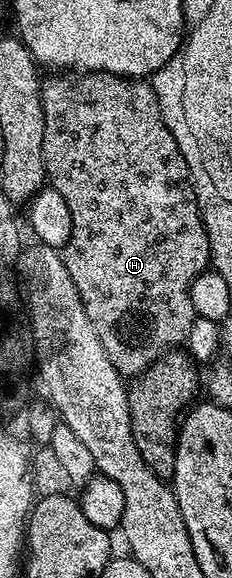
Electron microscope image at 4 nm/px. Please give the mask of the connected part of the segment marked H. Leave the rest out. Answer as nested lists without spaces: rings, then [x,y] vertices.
[[[88,71],[80,75],[49,75],[49,78],[44,78],[41,87],[41,99],[46,119],[42,135],[45,176],[51,188],[63,195],[67,211],[71,211],[71,239],[63,250],[67,275],[71,275],[71,283],[75,283],[75,291],[79,291],[79,299],[87,311],[87,319],[91,319],[91,327],[95,327],[95,335],[99,335],[99,343],[103,343],[107,359],[111,359],[122,378],[132,379],[149,368],[161,354],[170,352],[174,347],[180,346],[177,345],[180,341],[182,344],[188,338],[195,320],[195,310],[189,298],[189,285],[198,273],[206,272],[211,265],[209,240],[201,218],[201,209],[197,205],[197,196],[193,194],[193,183],[189,180],[189,168],[185,165],[171,131],[165,125],[157,96],[148,80]]]

